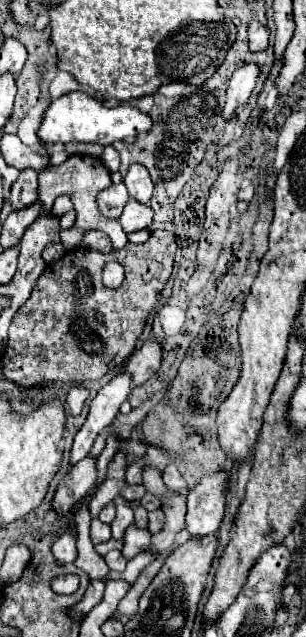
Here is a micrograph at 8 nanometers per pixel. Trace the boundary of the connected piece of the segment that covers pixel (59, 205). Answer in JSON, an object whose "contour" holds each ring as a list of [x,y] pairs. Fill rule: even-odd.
{"contour":[[[63,194],[63,196],[59,196],[59,198],[55,200],[53,212],[61,216],[63,212],[69,212],[69,210],[73,210],[73,202],[71,202],[71,196],[69,196],[69,194]]]}

